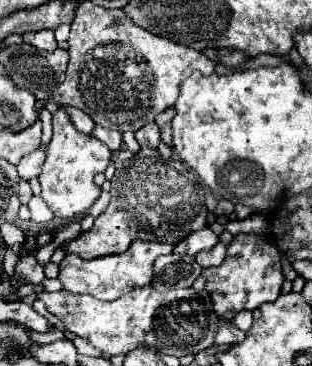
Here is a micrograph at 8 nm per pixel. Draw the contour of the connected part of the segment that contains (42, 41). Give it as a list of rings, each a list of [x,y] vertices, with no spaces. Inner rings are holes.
[[[36,31],[36,33],[24,33],[22,35],[26,43],[38,47],[38,49],[46,49],[46,51],[54,51],[58,45],[56,45],[56,39],[54,39],[54,31]]]

